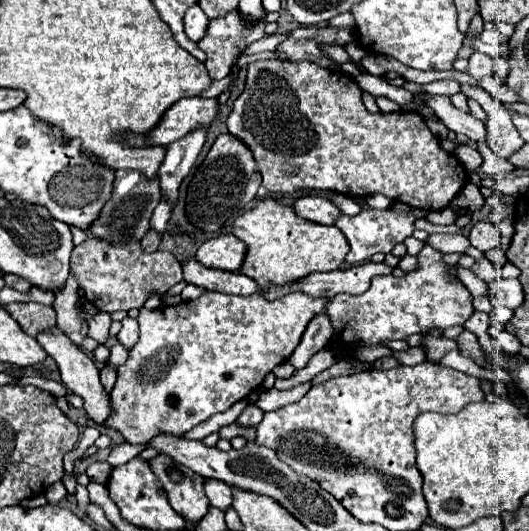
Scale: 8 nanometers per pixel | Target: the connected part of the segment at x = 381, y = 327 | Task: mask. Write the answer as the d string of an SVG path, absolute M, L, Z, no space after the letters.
M424 245L418 255L418 269L410 271L408 277L378 275L372 279L372 285L362 295L334 295L326 301L326 313L334 325L334 341L338 337L348 341L351 348L384 345L394 339L406 339L414 333L428 333L432 329L444 331L454 325L464 325L466 319L474 313L470 291L450 275L448 263L444 263L444 253L432 245Z

